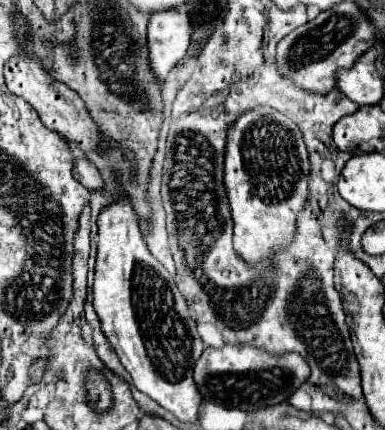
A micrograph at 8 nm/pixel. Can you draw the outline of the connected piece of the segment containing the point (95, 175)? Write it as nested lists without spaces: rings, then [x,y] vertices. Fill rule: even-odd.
[[[77,157],[73,161],[73,177],[77,177],[77,181],[91,191],[99,189],[103,185],[103,179],[101,179],[97,167],[85,157]]]

